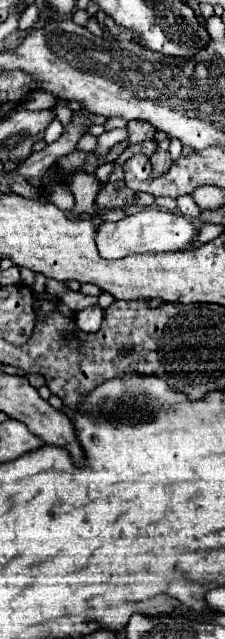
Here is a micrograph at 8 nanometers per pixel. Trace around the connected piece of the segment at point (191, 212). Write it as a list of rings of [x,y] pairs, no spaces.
[[[183,194],[177,198],[177,208],[185,214],[185,216],[191,216],[191,218],[197,218],[199,216],[199,206],[195,204],[193,196],[191,194]]]

